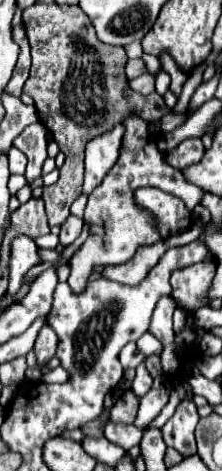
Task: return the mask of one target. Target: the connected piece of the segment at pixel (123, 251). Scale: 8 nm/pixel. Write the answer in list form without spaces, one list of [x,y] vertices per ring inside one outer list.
[[[131,116],[123,120],[125,124],[125,140],[121,148],[119,162],[107,172],[107,178],[89,194],[89,202],[85,208],[85,220],[91,224],[89,238],[79,246],[79,250],[71,256],[71,276],[69,286],[75,294],[81,294],[93,274],[95,266],[123,264],[135,256],[135,250],[143,244],[159,242],[159,232],[151,226],[151,216],[135,206],[133,192],[141,186],[157,186],[181,200],[185,200],[187,208],[193,210],[203,196],[203,190],[185,180],[185,176],[177,170],[177,178],[173,178],[175,170],[165,164],[165,156],[157,150],[157,140],[149,134],[147,122],[139,116]]]

